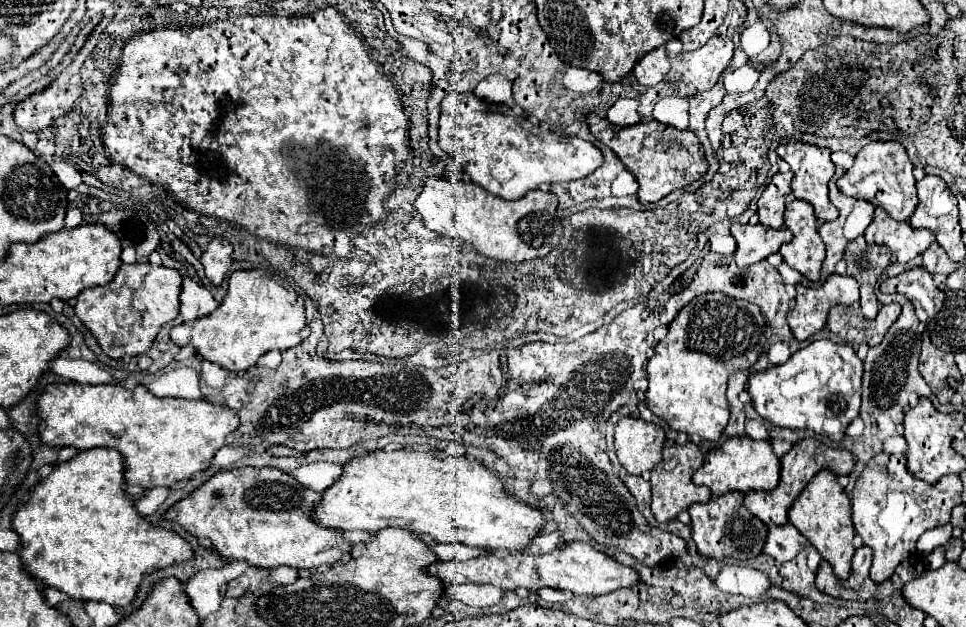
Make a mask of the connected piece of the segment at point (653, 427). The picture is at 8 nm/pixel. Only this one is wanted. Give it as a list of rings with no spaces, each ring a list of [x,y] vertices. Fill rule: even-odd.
[[[625,416],[615,428],[615,452],[621,466],[629,474],[653,470],[661,460],[665,444],[665,430],[659,424],[645,422],[643,418]]]

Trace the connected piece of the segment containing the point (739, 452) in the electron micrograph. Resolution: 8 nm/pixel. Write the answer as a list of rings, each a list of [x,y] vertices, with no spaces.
[[[733,436],[723,446],[711,450],[705,456],[705,464],[693,474],[695,484],[705,484],[711,488],[715,496],[723,496],[727,492],[751,492],[751,490],[771,490],[779,482],[781,462],[773,452],[771,442],[767,440],[751,440],[749,436]]]

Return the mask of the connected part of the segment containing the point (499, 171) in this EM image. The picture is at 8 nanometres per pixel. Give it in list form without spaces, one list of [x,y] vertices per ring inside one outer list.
[[[449,94],[441,102],[439,146],[463,166],[471,182],[487,192],[499,198],[519,200],[529,190],[541,188],[541,184],[579,180],[603,164],[601,150],[591,142],[577,136],[571,138],[555,132],[539,132],[527,124],[529,120],[505,112],[501,106],[485,104],[487,102],[473,94]]]

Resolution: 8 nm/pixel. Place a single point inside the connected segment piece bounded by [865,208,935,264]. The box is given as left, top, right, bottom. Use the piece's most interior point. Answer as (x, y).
(905, 243)

